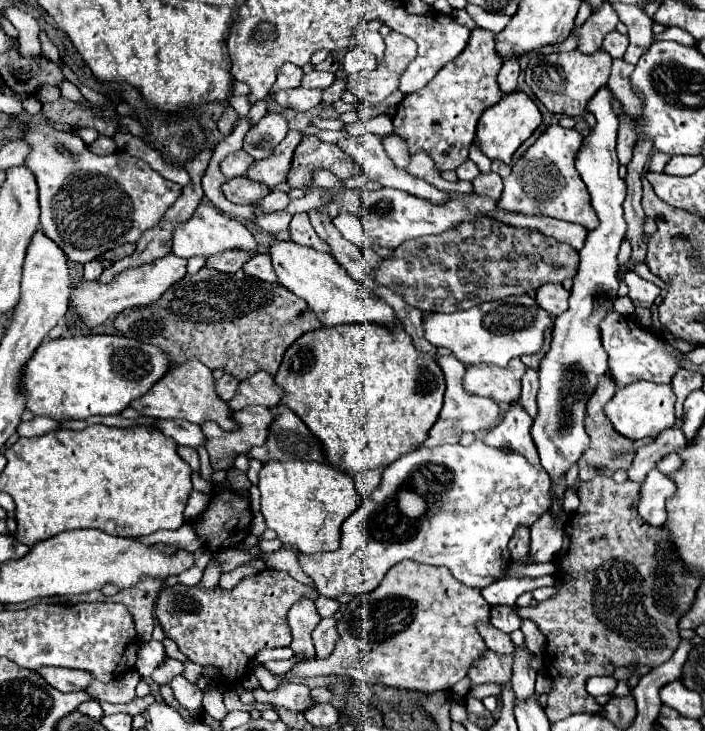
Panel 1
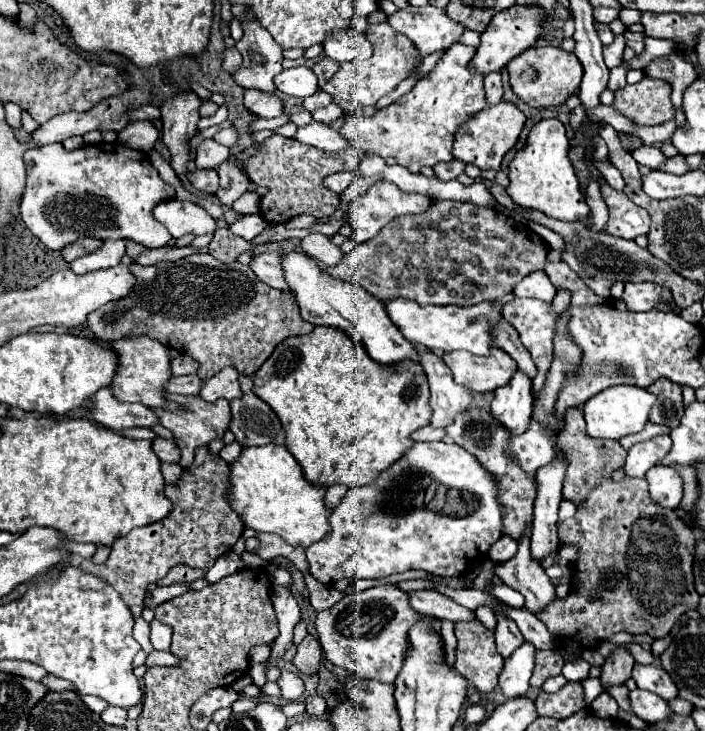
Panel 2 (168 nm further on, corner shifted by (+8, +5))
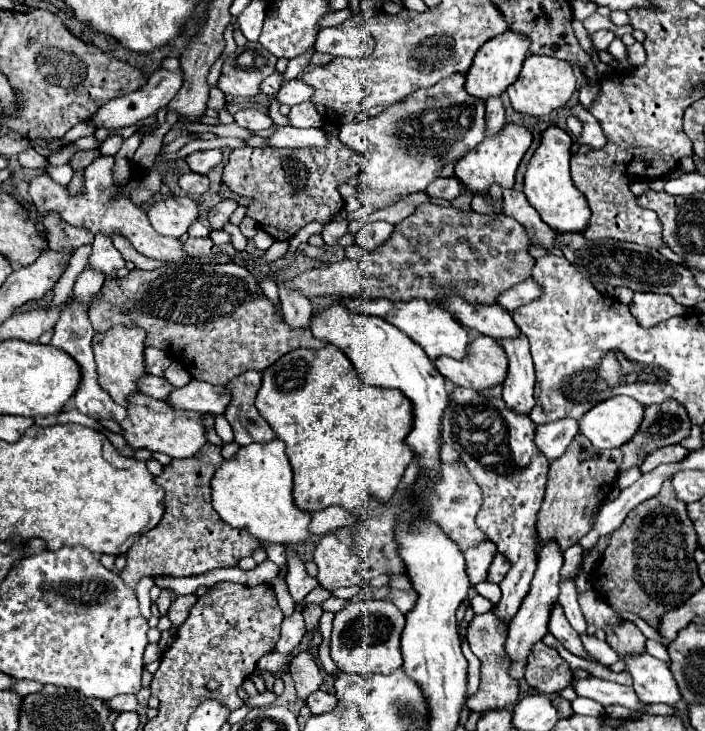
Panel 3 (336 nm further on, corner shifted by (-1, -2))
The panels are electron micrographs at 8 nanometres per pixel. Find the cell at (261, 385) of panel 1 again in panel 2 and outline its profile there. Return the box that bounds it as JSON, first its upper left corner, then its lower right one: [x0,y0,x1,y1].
[199,367,241,401]

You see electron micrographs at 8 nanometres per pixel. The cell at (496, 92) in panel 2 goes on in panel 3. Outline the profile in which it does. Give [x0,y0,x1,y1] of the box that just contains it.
[486,98,504,136]

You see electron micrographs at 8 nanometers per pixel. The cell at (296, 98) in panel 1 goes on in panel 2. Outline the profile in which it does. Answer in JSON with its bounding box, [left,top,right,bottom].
[243,89,285,119]

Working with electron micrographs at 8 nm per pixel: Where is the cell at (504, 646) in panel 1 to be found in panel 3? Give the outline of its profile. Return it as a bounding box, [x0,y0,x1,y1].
[384,588,416,614]

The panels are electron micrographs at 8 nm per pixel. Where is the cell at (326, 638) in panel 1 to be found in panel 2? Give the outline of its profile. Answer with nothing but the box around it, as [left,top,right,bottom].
[293,635,321,673]

